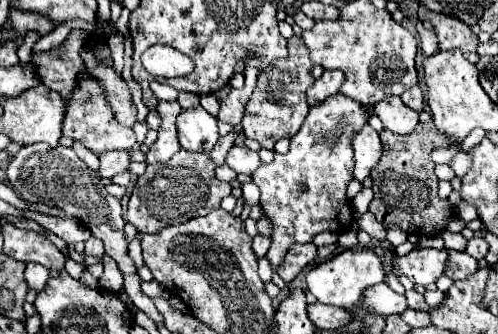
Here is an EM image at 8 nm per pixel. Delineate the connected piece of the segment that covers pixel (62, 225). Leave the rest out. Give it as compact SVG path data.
M24 211L24 215L34 219L38 225L50 229L54 235L62 237L68 245L78 243L78 241L88 241L92 235L86 227L82 227L80 221L74 221L74 219L56 219L56 217L36 213L36 211Z

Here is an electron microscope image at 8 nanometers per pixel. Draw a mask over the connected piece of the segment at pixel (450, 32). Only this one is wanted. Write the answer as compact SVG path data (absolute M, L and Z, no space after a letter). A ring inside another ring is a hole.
M422 5L418 9L418 19L420 21L428 19L434 25L436 35L438 35L438 45L440 45L442 51L460 49L470 63L478 61L476 47L480 45L480 41L478 41L478 37L472 33L472 29L468 25L462 25L462 21L458 21L458 19L454 19L450 15L434 13L434 11L430 11L430 9L422 7Z

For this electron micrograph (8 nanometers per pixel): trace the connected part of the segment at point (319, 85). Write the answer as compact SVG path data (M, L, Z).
M324 71L324 75L308 89L306 93L306 101L310 107L326 101L330 95L338 93L340 85L342 85L344 73L342 71Z

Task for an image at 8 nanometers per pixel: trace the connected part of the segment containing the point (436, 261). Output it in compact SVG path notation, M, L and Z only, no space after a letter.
M414 249L404 257L392 259L392 273L396 277L404 275L416 285L430 285L444 273L446 251L444 249Z

